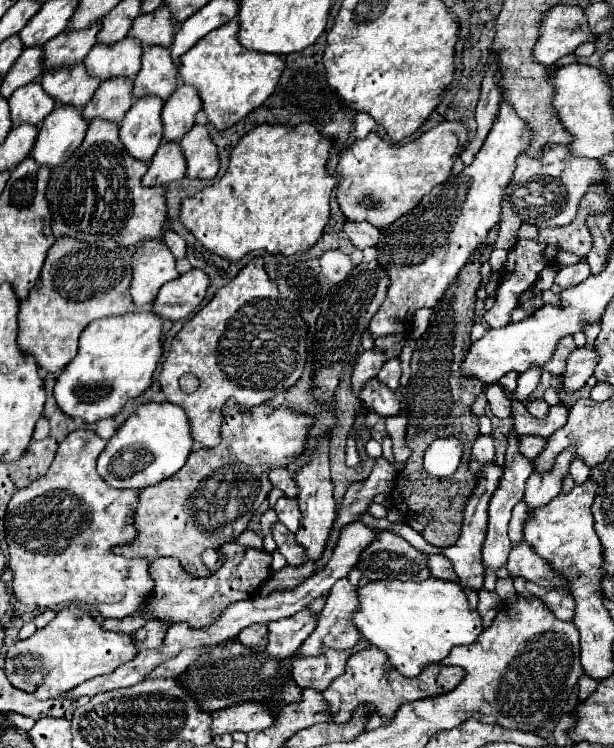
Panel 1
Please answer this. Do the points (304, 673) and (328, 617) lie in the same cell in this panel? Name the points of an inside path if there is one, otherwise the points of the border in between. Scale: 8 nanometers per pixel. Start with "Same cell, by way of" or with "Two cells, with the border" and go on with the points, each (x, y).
Two cells, with the border (299, 653), (305, 656), (316, 656), (323, 652), (323, 649), (325, 648), (345, 649), (351, 651)

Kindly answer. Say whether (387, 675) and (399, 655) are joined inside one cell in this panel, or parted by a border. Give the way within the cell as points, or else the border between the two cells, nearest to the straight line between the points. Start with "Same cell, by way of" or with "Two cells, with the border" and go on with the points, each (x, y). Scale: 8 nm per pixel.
Two cells, with the border (372, 647), (383, 650), (388, 656), (390, 663), (407, 678), (416, 678), (430, 665), (442, 663)

